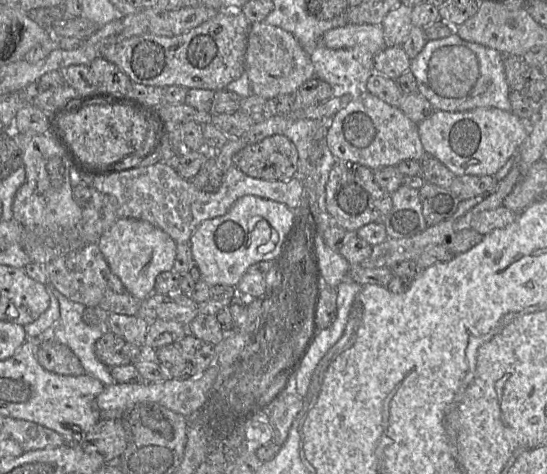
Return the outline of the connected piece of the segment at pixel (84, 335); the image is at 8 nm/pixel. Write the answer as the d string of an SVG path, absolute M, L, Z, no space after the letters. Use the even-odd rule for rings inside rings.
M51 283L45 287L50 296L49 307L34 322L23 326L27 337L36 338L53 326L51 338L58 343L68 346L73 351L80 360L85 374L100 380L105 386L114 384L115 381L110 372L111 368L103 364L95 355L95 343L108 331L107 328L85 324L82 320L82 313L86 308L85 305L67 299Z

